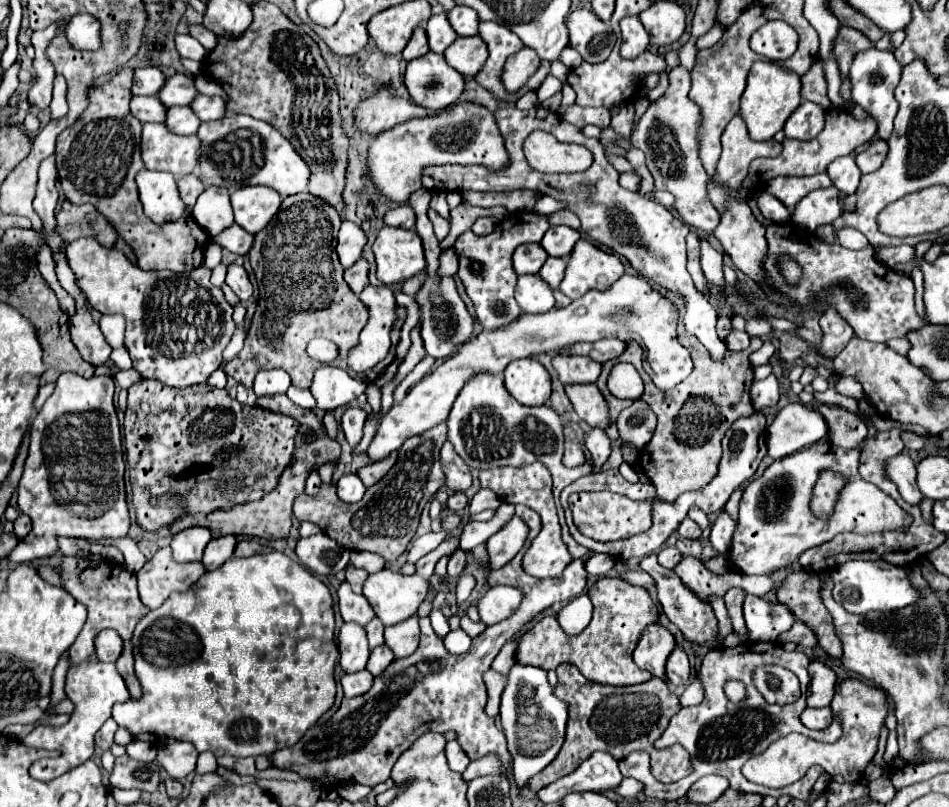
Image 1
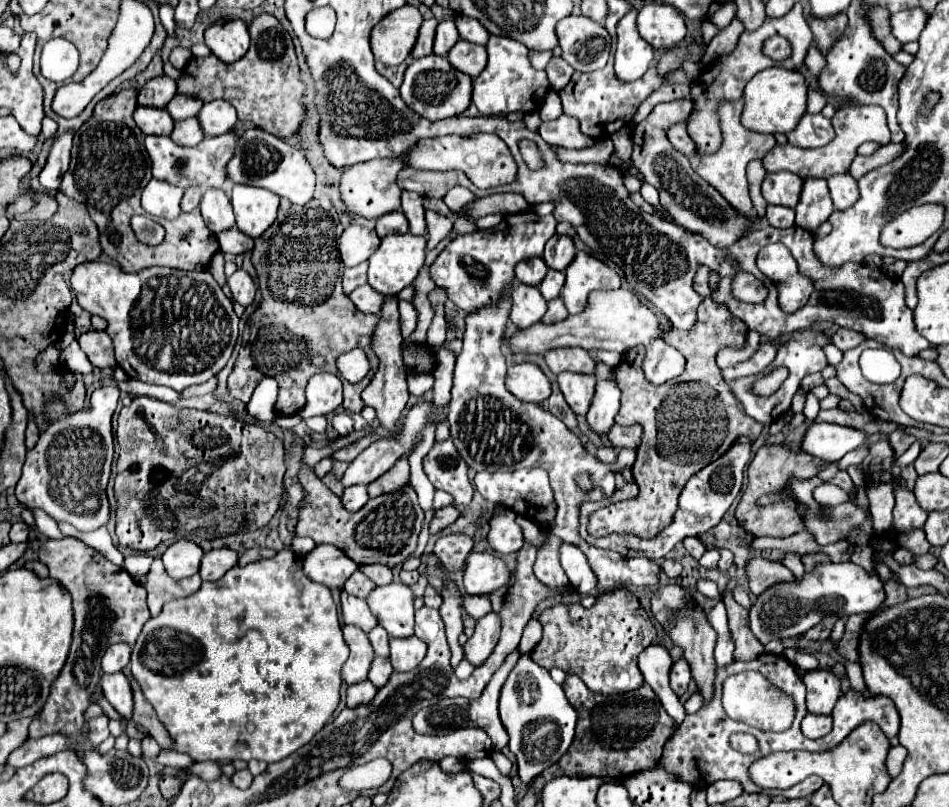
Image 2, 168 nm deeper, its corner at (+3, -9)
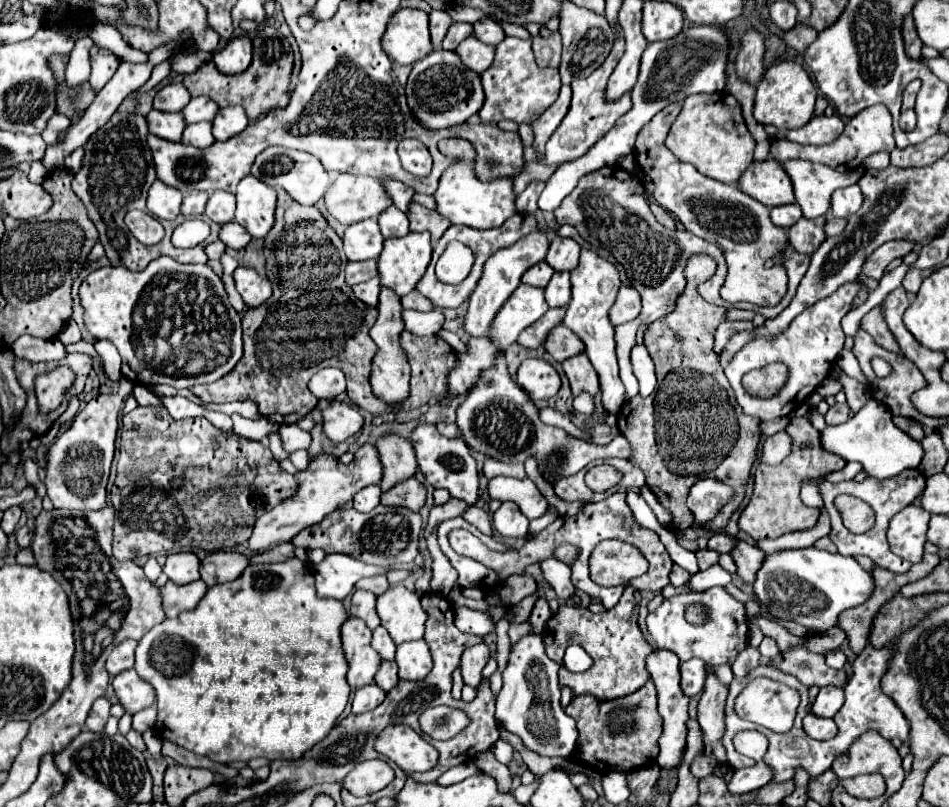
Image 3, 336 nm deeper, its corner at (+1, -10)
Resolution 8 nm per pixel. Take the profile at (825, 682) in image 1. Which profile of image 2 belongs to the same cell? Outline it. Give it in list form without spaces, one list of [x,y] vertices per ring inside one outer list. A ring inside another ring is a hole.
[[[807,671],[805,675],[807,687],[807,709],[813,715],[831,715],[839,695],[841,683],[831,671]]]

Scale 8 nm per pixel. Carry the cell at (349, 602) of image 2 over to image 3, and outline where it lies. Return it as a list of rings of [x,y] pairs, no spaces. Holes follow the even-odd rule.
[[[355,590],[355,594],[351,596],[351,608],[349,608],[349,616],[361,618],[367,628],[377,628],[379,626],[379,616],[375,612],[375,596],[367,590]]]

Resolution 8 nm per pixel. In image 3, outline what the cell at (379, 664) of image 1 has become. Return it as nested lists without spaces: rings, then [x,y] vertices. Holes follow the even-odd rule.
[[[381,662],[381,666],[379,666],[379,670],[377,670],[377,674],[375,674],[375,684],[381,688],[381,690],[385,690],[385,692],[389,692],[395,684],[397,684],[397,664],[395,662]]]

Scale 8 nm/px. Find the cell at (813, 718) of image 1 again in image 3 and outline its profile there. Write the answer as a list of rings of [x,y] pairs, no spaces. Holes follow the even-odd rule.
[[[807,714],[803,718],[803,730],[807,736],[815,740],[829,740],[837,734],[837,724],[831,718],[819,718],[815,714]]]

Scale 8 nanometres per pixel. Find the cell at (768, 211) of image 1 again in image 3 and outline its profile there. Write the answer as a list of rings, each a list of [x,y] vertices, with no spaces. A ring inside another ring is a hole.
[[[785,204],[785,206],[771,208],[771,222],[783,230],[789,230],[801,216],[803,214],[797,204]]]

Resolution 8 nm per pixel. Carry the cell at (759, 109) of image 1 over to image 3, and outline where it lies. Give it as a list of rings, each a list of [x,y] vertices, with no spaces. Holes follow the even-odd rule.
[[[779,60],[765,72],[765,76],[761,78],[761,82],[757,86],[755,120],[761,124],[773,124],[779,130],[803,128],[813,118],[815,98],[817,98],[817,86],[813,84],[813,80],[805,72],[805,68],[797,62]]]

